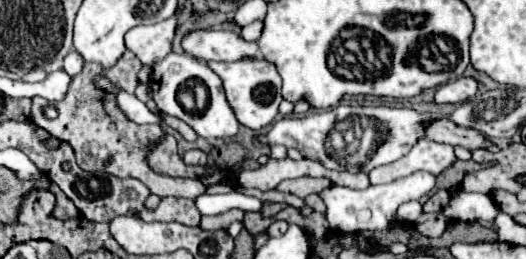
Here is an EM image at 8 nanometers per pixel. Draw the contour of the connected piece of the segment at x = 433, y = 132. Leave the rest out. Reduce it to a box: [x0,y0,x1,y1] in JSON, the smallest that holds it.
[426,117,490,151]

